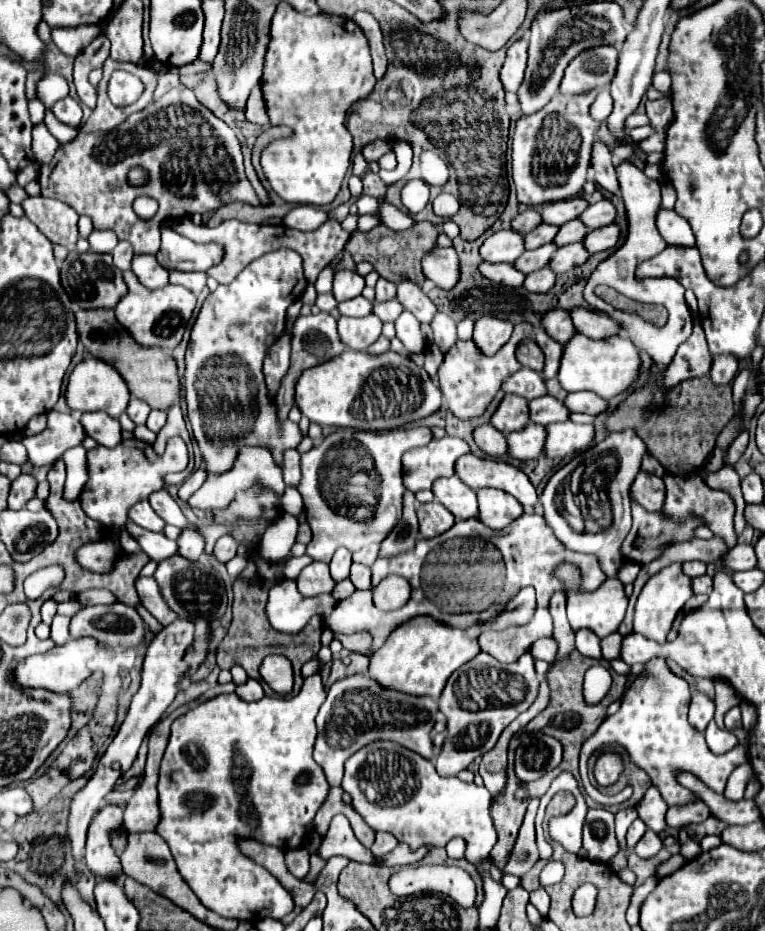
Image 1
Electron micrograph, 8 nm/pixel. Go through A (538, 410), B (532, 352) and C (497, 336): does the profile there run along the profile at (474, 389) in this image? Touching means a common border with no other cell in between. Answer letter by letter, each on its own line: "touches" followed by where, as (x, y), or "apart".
A: apart
B: touches (517, 348)
C: touches (497, 350)

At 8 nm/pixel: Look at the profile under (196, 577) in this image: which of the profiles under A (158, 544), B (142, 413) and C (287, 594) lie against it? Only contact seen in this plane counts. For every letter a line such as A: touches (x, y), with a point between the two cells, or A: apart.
A: touches (168, 557)
B: apart
C: apart

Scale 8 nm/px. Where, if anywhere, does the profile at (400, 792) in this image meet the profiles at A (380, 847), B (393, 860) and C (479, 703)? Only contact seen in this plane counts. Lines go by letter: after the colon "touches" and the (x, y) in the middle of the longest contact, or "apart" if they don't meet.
A: touches (389, 833)
B: touches (416, 848)
C: touches (440, 773)

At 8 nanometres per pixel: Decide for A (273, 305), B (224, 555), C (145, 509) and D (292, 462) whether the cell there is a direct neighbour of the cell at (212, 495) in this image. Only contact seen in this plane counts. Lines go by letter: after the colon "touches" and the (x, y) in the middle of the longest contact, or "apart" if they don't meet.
A: touches (237, 454)
B: apart
C: apart
D: touches (283, 476)

